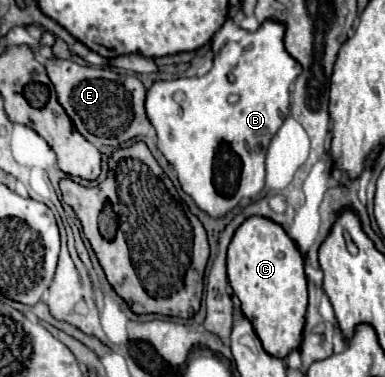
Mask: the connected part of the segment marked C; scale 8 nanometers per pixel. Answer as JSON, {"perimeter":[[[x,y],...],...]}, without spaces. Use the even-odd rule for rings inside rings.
{"perimeter":[[[250,216],[238,226],[228,246],[228,280],[268,354],[284,358],[300,346],[308,306],[304,258],[280,224],[264,216]]]}

